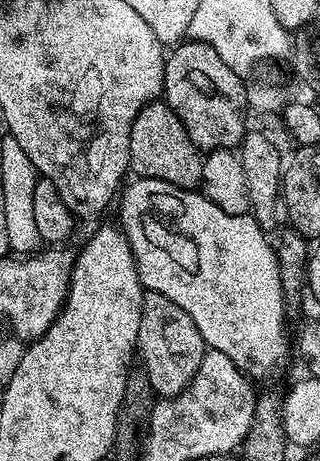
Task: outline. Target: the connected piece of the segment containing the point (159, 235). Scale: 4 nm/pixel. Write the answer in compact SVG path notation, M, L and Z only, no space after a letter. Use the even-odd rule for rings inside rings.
M138 177L133 181L135 183L125 184L120 195L120 226L134 254L143 288L176 301L176 305L196 321L196 329L200 329L200 337L204 337L207 348L225 353L251 380L272 378L281 369L290 347L292 351L292 339L286 336L288 308L271 236L250 213L229 216L201 190L185 191L182 187L168 185L163 179Z

